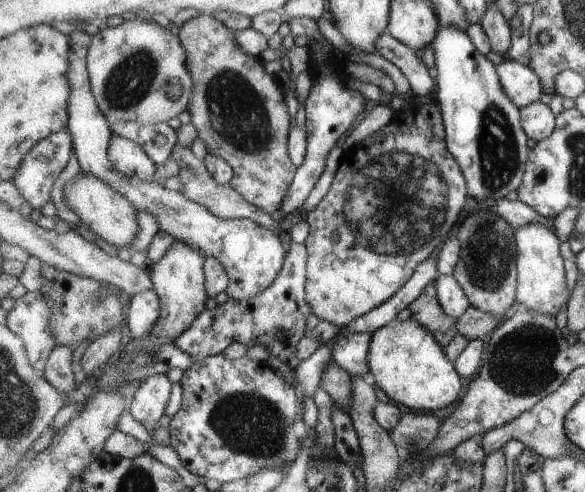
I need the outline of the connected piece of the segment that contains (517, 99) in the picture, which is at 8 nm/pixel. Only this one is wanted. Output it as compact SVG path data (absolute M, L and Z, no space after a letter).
M506 57L496 70L505 94L519 108L539 101L541 94L545 93L539 76L531 66Z

